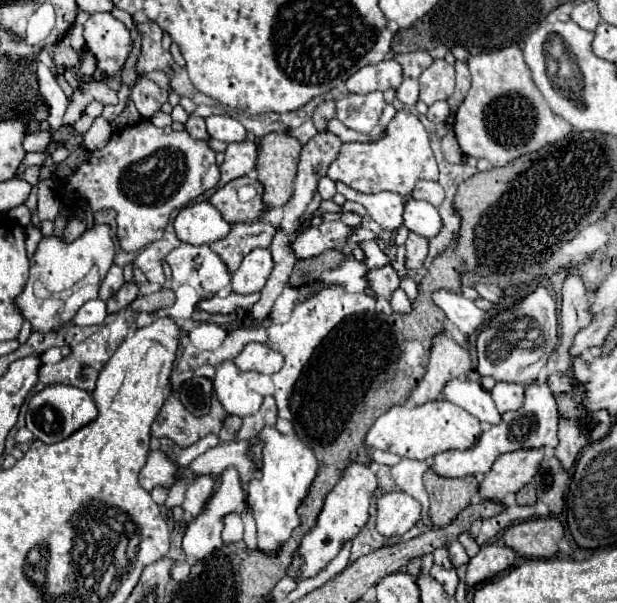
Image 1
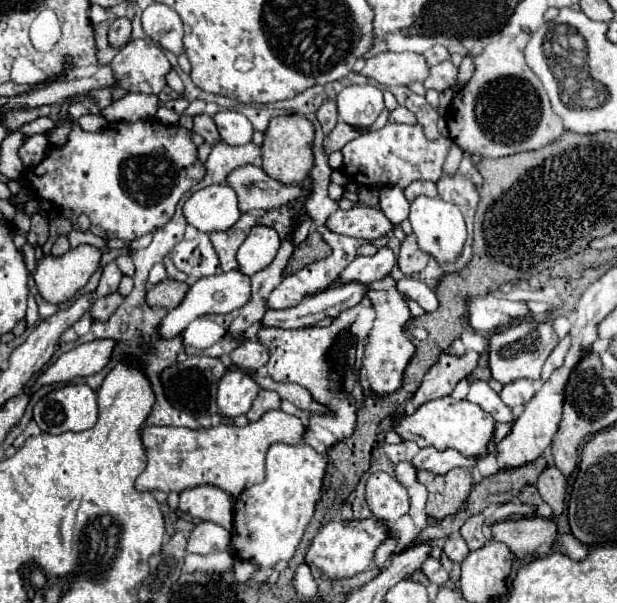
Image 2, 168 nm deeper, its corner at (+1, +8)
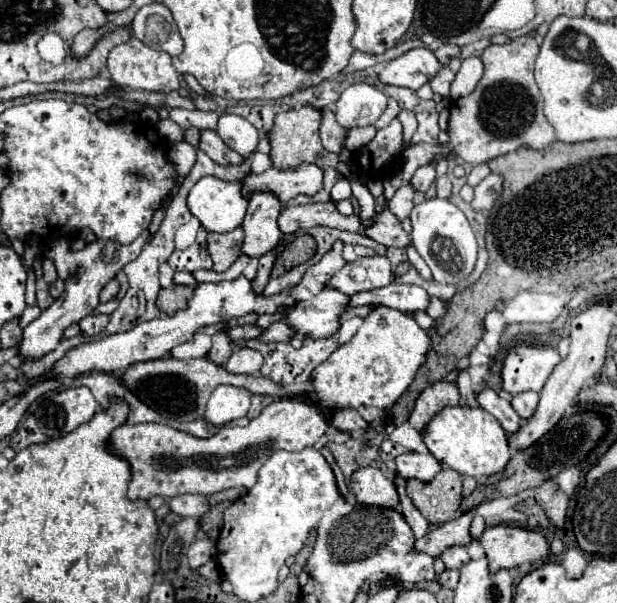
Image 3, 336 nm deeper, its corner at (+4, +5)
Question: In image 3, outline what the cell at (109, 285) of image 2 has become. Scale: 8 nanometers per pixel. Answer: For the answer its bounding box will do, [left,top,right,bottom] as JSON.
[100,278,120,302]

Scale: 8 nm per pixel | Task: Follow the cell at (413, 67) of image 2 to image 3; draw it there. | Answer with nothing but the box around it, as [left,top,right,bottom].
[380,48,442,90]

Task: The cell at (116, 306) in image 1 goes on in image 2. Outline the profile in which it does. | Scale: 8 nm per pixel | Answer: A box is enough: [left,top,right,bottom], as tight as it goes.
[91,291,123,321]

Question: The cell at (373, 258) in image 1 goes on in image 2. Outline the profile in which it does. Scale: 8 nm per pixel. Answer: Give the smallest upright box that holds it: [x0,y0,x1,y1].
[335,247,395,285]

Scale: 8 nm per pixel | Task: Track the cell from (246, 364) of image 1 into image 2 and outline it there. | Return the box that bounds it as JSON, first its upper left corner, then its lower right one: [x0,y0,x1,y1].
[231,341,269,369]

